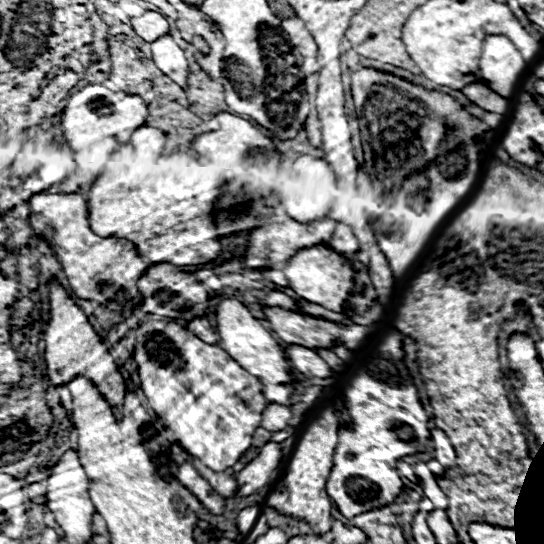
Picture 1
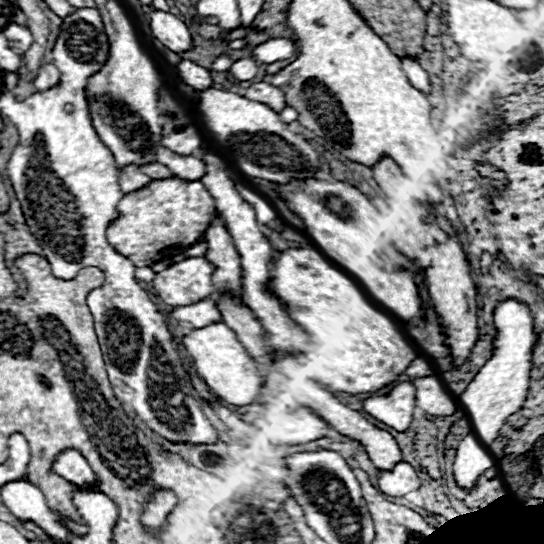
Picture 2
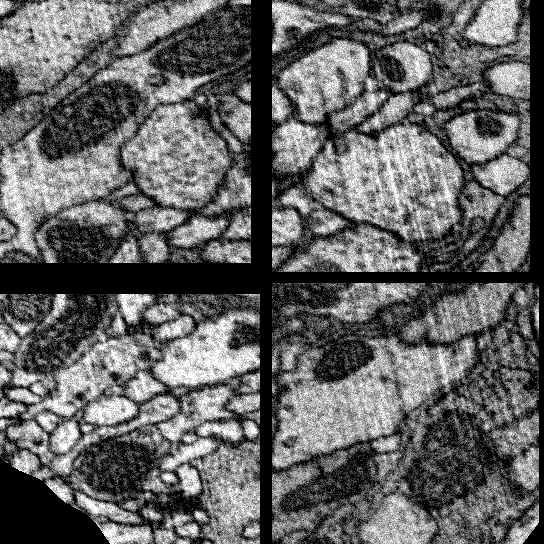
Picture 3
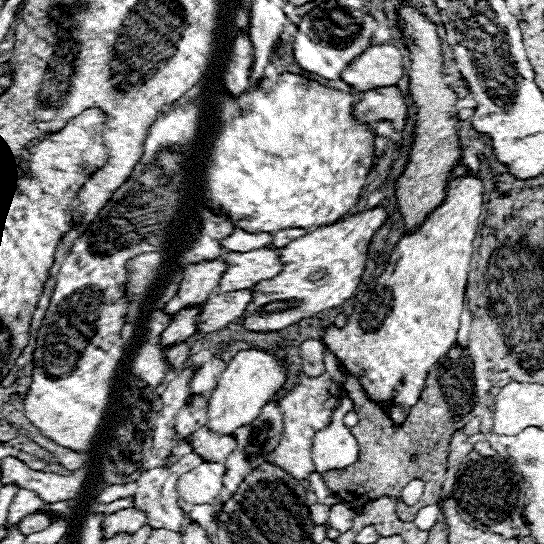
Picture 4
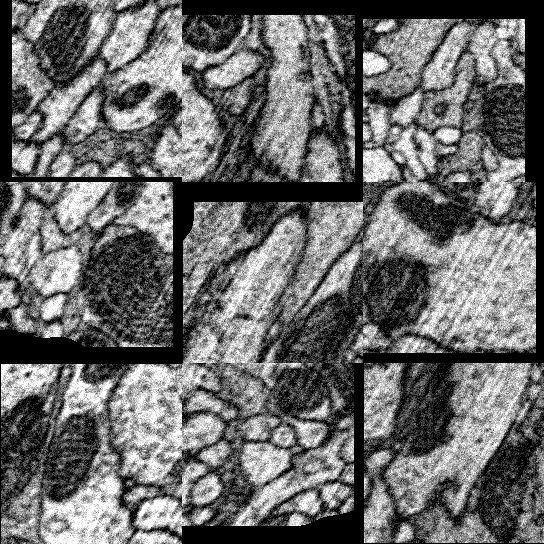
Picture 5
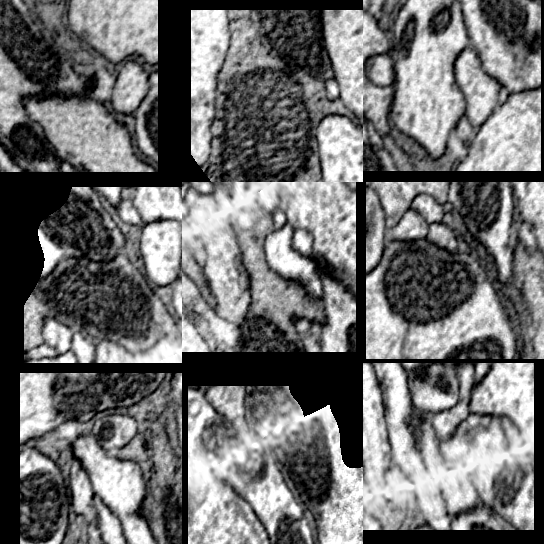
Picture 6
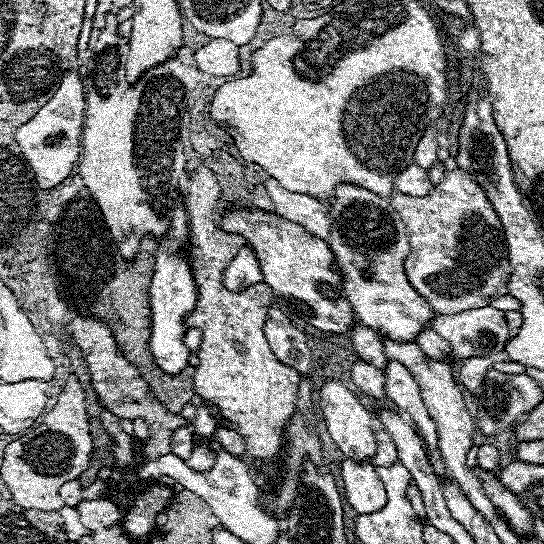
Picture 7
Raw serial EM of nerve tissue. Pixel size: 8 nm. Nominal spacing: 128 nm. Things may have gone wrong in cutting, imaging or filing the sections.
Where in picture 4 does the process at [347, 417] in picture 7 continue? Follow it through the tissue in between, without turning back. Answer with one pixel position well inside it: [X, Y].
[255, 375]

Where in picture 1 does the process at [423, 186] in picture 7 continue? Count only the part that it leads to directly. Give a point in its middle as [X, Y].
[319, 278]

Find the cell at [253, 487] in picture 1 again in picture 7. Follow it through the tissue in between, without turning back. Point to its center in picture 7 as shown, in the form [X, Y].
[479, 331]

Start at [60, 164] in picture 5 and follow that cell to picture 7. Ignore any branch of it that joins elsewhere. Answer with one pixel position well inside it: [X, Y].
[368, 379]

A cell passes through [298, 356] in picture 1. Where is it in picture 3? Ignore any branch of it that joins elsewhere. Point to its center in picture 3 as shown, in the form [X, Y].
[162, 220]

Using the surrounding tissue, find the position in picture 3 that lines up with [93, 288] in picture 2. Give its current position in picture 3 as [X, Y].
[166, 71]

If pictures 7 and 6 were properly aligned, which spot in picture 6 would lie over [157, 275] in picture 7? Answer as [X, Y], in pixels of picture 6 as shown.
[325, 315]

